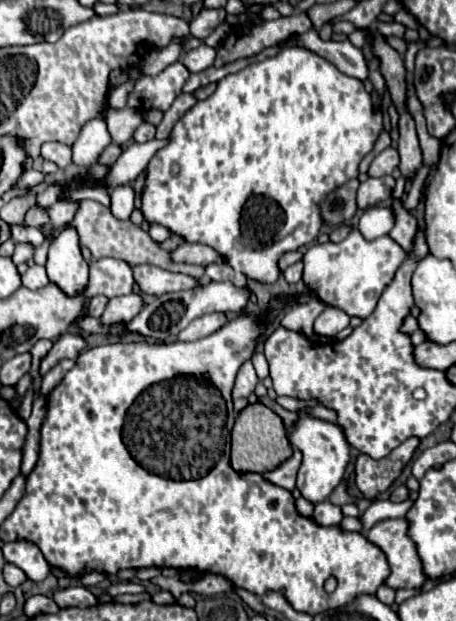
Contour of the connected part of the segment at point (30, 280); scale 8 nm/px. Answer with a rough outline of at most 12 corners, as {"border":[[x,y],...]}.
{"border":[[30,266],[22,284],[30,290],[46,286],[50,280],[44,266]]}

